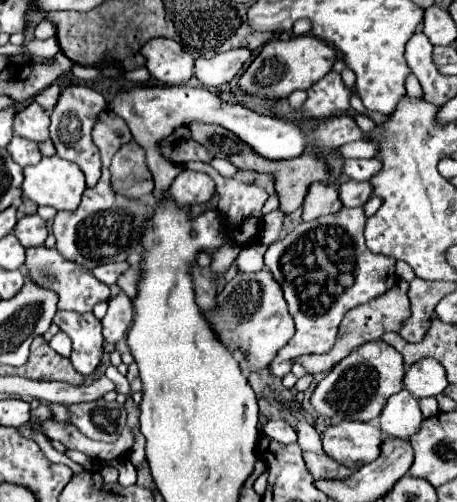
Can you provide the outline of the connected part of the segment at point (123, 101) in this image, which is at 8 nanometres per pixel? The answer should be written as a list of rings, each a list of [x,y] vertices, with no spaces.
[[[133,86],[129,90],[121,90],[115,100],[109,104],[109,108],[119,114],[131,128],[133,140],[137,144],[141,144],[147,152],[147,162],[155,162],[157,166],[151,166],[153,178],[155,178],[155,190],[153,190],[153,198],[157,202],[161,202],[167,196],[167,190],[171,186],[171,182],[175,180],[175,176],[183,170],[181,166],[169,164],[163,160],[161,152],[159,152],[159,140],[167,138],[175,128],[183,126],[185,122],[211,122],[211,124],[219,124],[227,130],[231,130],[235,136],[239,136],[239,140],[243,140],[245,144],[249,144],[255,152],[259,152],[265,158],[271,160],[289,160],[289,158],[297,158],[301,154],[305,154],[311,144],[309,144],[309,136],[293,122],[275,118],[275,116],[265,116],[259,114],[251,108],[245,106],[229,106],[223,104],[213,92],[209,92],[207,88],[189,88],[189,86]]]

